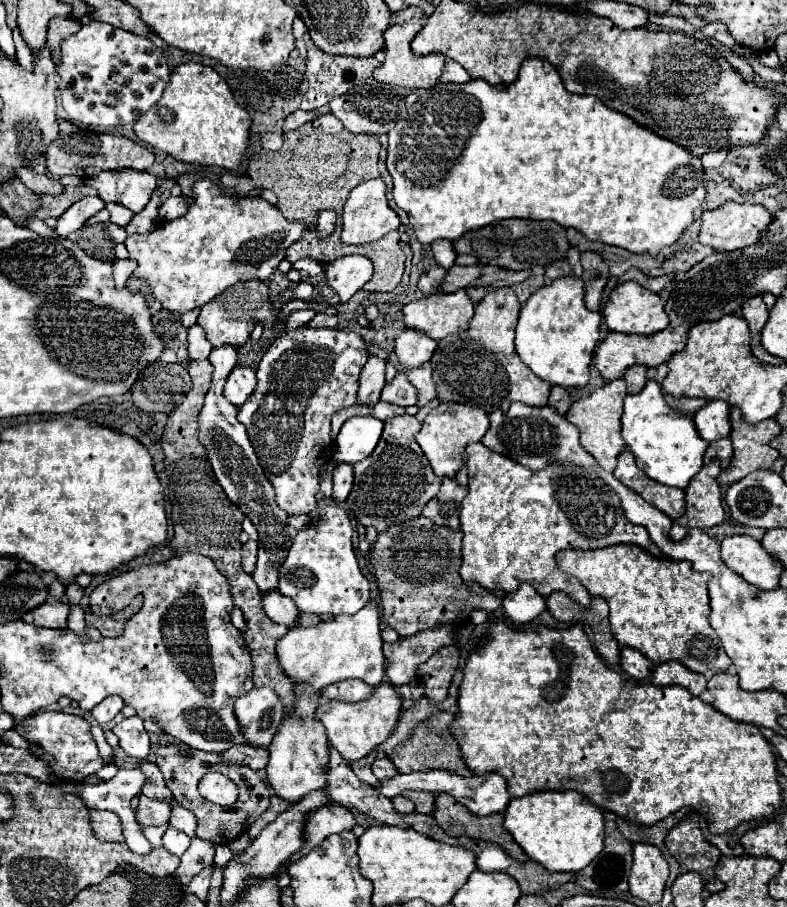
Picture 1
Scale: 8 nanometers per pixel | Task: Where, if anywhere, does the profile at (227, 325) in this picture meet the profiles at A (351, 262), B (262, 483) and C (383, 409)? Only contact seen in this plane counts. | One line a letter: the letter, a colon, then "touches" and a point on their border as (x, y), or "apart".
A: apart
B: touches (226, 343)
C: apart

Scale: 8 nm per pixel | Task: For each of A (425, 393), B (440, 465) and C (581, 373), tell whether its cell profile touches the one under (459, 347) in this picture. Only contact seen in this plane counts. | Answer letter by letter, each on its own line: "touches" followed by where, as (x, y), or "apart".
A: touches (432, 379)
B: touches (466, 404)
C: touches (519, 356)

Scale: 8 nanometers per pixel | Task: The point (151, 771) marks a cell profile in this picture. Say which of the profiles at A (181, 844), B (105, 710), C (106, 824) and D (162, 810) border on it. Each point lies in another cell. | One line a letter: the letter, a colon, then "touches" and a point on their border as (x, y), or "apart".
A: apart
B: apart
C: apart
D: touches (156, 800)

